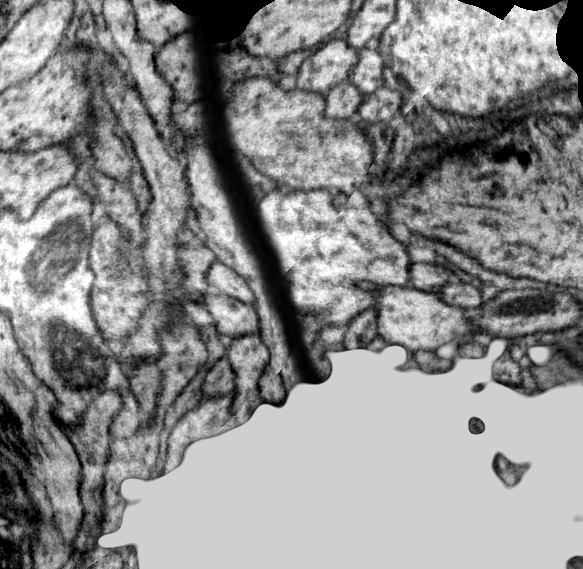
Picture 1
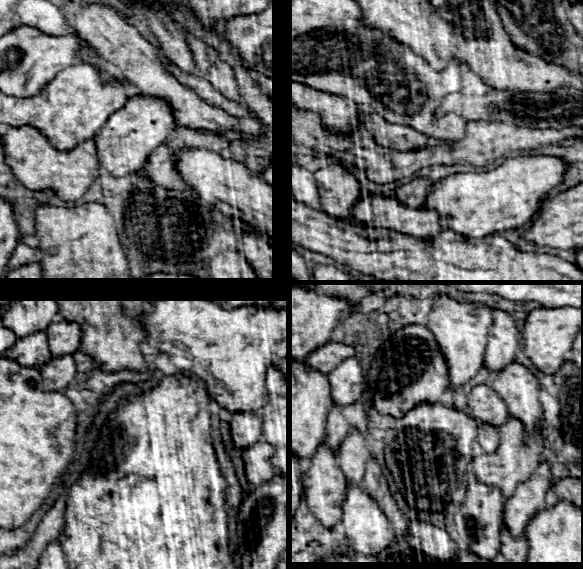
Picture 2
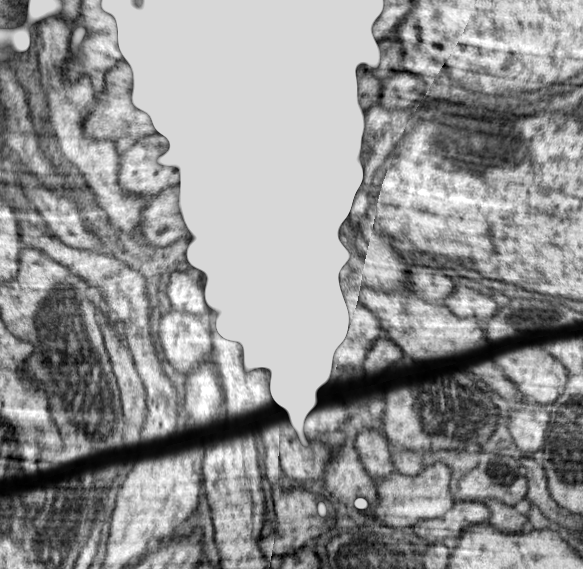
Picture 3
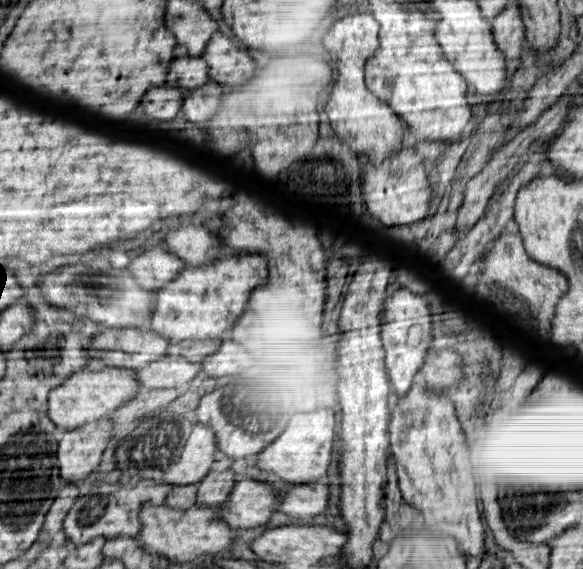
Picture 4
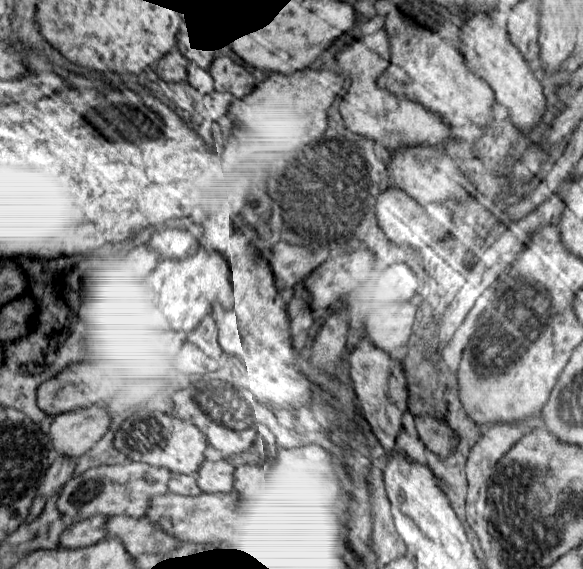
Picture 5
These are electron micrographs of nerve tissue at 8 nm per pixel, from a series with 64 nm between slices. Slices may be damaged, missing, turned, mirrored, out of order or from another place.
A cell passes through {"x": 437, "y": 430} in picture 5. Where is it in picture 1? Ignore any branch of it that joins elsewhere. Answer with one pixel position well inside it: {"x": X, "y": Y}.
{"x": 221, "y": 380}

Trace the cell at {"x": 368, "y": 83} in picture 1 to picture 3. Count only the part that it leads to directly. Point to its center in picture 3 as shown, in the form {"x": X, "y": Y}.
{"x": 385, "y": 59}

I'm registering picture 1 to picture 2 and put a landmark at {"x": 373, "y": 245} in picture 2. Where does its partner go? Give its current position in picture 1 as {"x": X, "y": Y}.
{"x": 272, "y": 359}

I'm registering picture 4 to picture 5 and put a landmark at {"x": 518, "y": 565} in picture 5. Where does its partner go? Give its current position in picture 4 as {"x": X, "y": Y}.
{"x": 528, "y": 527}

